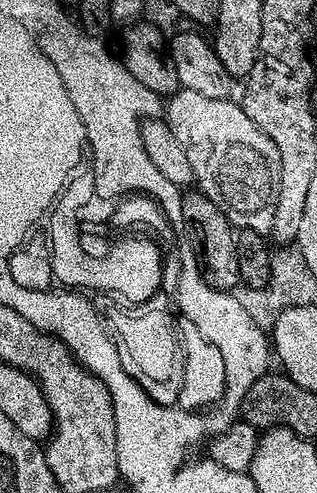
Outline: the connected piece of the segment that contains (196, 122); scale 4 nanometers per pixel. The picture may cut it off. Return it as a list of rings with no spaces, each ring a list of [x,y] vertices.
[[[179,88],[167,98],[166,120],[178,143],[194,167],[195,184],[230,219],[236,229],[271,234],[274,209],[282,179],[282,159],[278,147],[246,115],[243,104],[229,99],[209,99],[198,91]]]

